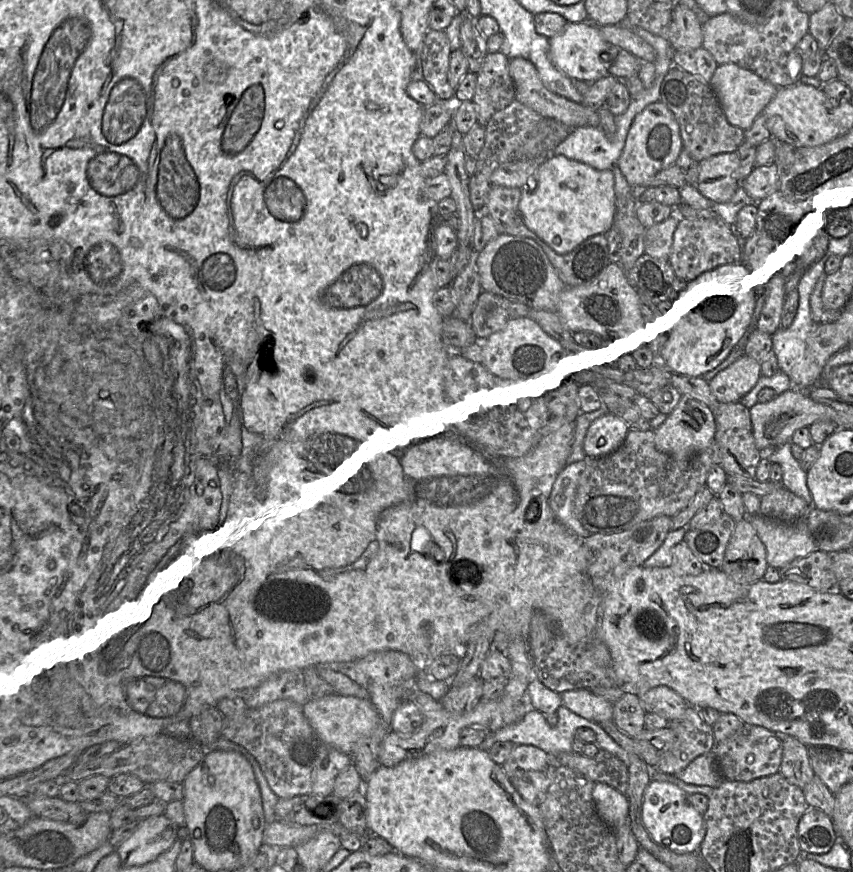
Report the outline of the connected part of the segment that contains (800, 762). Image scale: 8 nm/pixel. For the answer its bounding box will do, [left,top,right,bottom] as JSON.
[779,735,815,789]

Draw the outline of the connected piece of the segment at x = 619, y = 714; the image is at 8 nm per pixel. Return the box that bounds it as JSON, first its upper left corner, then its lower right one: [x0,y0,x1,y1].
[612,691,646,738]

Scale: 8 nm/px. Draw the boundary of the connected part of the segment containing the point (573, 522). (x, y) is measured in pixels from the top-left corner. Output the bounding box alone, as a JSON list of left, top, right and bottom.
[549,460,591,540]

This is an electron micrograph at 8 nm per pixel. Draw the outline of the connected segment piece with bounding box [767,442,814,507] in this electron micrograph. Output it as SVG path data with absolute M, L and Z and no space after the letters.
M791 442L785 443L767 458L782 468L782 485L814 507L813 498L807 486L807 472L801 468L791 452Z

